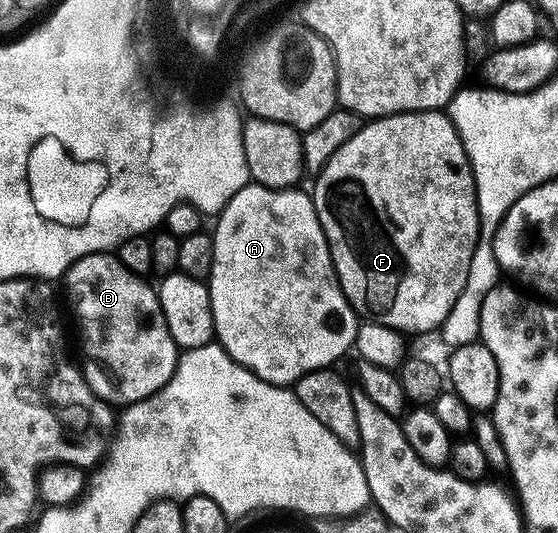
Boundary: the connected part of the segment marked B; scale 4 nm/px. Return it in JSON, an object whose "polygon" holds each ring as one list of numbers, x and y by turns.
{"polygon":[[93,252,91,256,85,256,79,260,75,260,71,268,66,271,64,283,66,283,66,296,70,299,71,306,74,307,75,318,78,319,78,336,82,339,82,356,86,359,86,368,84,364,81,373,94,393,102,400,106,401,106,403,116,406,125,406,150,397,153,392,160,391,172,378,175,366,180,363,180,349,178,343,175,342,172,338,172,334,168,330,168,322,164,322,164,310,158,301,158,293,155,285,153,283,151,285,146,284,150,282,147,282,143,277,138,276,132,270,125,268,125,266,118,261,117,255,107,254,105,252]]}

